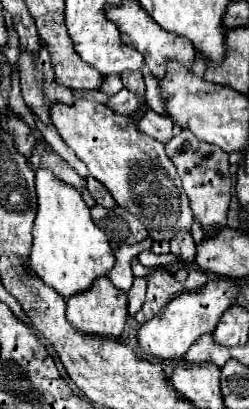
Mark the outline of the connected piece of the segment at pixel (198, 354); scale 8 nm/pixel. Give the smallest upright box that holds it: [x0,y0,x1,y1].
[184,333,230,367]

